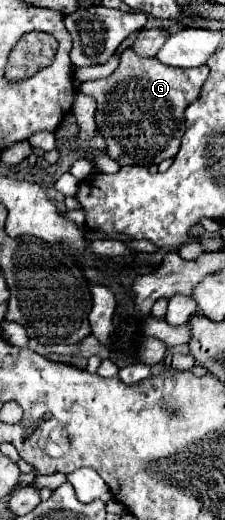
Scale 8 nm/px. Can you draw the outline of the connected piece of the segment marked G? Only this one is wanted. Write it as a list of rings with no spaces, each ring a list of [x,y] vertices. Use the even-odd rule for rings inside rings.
[[[126,48],[118,68],[108,78],[82,82],[78,92],[96,100],[96,128],[104,136],[112,160],[120,166],[134,164],[148,168],[176,156],[184,134],[184,110],[200,96],[208,72],[208,66],[166,66],[158,58],[142,58],[132,48]]]

